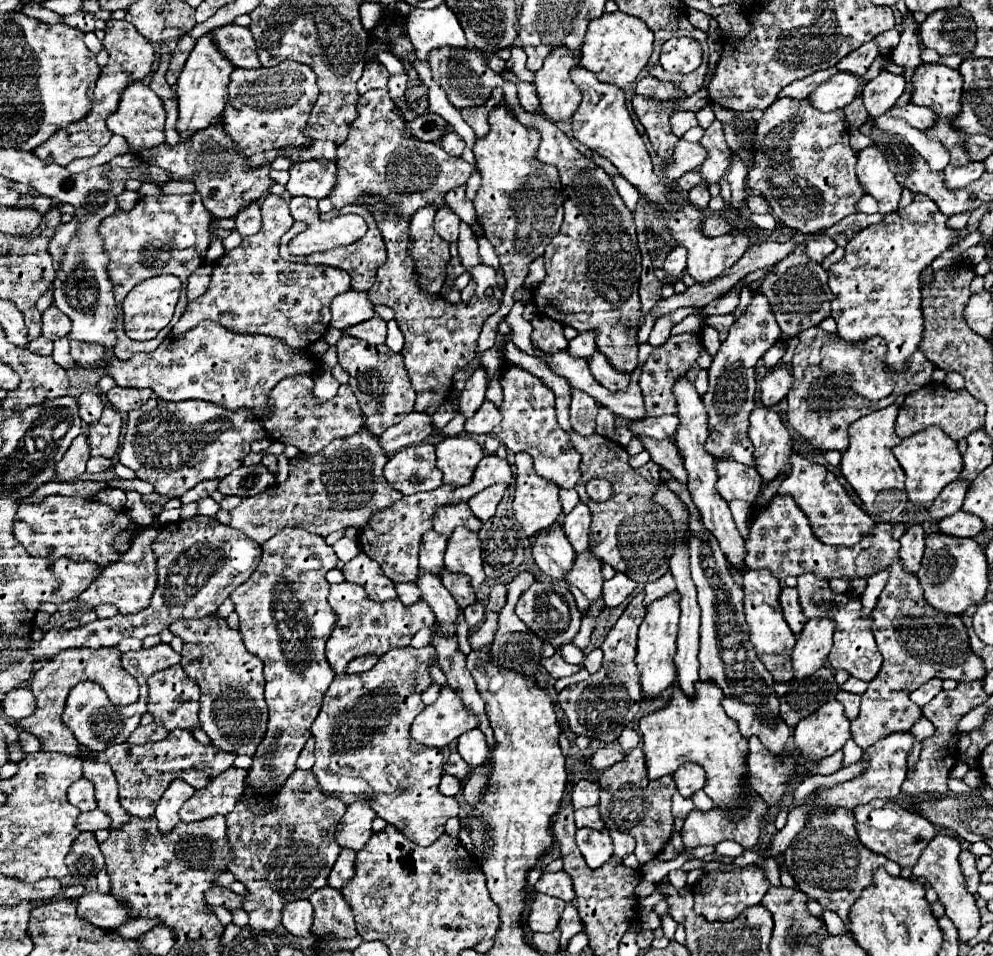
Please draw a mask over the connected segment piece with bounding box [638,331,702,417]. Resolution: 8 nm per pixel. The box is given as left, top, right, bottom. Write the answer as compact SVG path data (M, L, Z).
M702 331L696 333L682 333L676 337L670 337L664 345L654 347L654 351L650 353L650 357L642 363L642 373L640 373L640 389L644 395L644 405L648 409L650 417L660 417L666 413L676 413L676 397L674 397L674 383L682 377L686 377L686 373L690 369L696 367L696 359L702 351Z

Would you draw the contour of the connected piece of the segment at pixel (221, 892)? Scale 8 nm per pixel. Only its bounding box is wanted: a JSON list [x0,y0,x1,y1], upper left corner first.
[204,887,240,909]

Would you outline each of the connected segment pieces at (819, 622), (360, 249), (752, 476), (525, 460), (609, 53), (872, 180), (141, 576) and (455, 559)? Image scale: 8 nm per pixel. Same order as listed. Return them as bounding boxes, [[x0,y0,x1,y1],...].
[[792,617,834,679],[280,205,386,291],[716,459,762,503],[514,453,562,537],[580,11,652,89],[856,145,902,215],[78,523,160,615],[444,527,486,589]]

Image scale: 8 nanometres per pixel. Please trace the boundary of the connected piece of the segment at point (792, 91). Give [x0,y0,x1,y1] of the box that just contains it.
[778,67,836,99]

